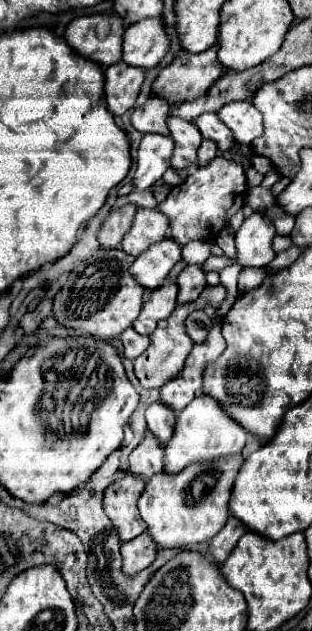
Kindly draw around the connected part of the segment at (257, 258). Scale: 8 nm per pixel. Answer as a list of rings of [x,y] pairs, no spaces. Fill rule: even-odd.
[[[253,213],[235,235],[237,263],[243,267],[265,267],[273,257],[271,239],[275,237],[273,221],[263,213]]]

